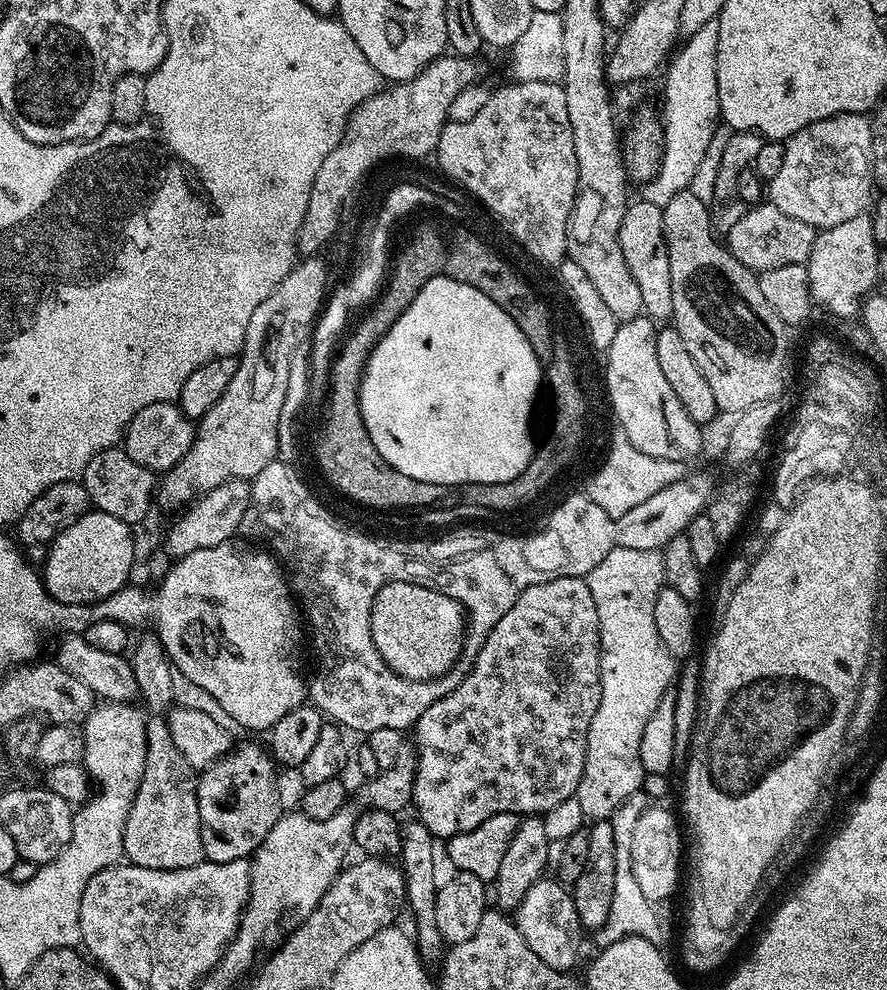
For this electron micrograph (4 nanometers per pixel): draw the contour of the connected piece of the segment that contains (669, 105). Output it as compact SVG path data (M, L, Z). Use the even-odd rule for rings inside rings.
M716 20L706 22L698 34L687 37L683 41L684 49L677 51L667 65L668 77L664 80L664 112L662 108L662 123L664 126L664 153L660 159L660 169L653 180L643 185L642 199L654 202L654 206L663 208L674 194L689 191L691 179L697 174L705 157L706 148L710 145L711 136L715 134L717 125L721 123L720 103L718 102L718 74L716 73L716 55L718 54L718 26Z

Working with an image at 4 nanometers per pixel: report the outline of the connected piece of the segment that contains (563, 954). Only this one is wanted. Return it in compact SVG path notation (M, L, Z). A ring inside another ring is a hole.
M541 878L530 886L526 893L526 898L514 909L514 923L518 934L550 966L559 972L568 972L576 964L576 959L580 956L580 919L578 910L574 910L571 891L555 878Z

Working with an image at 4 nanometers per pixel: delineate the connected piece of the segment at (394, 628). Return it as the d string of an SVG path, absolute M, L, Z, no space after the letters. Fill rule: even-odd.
M394 584L380 590L369 605L368 633L388 668L404 680L427 683L445 675L465 651L467 609L445 593Z

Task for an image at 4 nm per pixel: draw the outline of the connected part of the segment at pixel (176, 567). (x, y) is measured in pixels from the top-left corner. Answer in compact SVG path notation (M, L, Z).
M229 542L210 546L206 550L194 550L190 554L179 557L159 581L161 584L156 596L151 596L150 593L143 592L140 588L133 590L132 609L129 610L128 616L126 615L126 620L129 625L135 626L135 624L142 623L147 616L152 616L153 622L156 623L154 634L162 642L164 651L172 661L175 671L186 674L186 678L190 678L190 682L202 686L202 690L206 690L206 694L214 694L214 698L218 698L218 703L226 709L226 714L230 714L230 718L234 718L240 723L241 729L264 728L264 730L270 730L278 722L278 718L282 718L282 714L290 714L290 710L301 707L306 700L306 676L304 680L303 674L300 673L300 624L296 621L298 608L294 603L289 581L286 579L281 565L267 551L259 552L258 549L251 548L248 544L236 543Z

